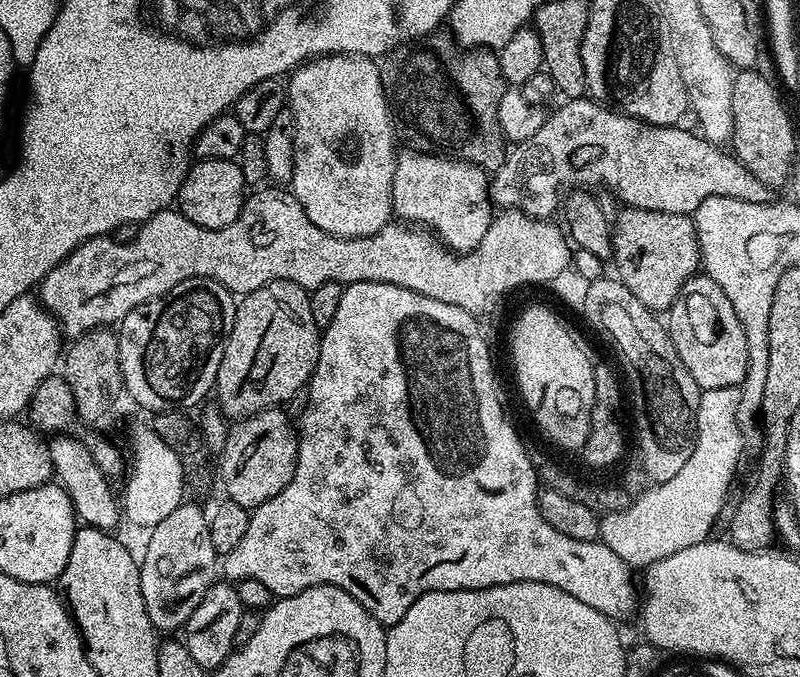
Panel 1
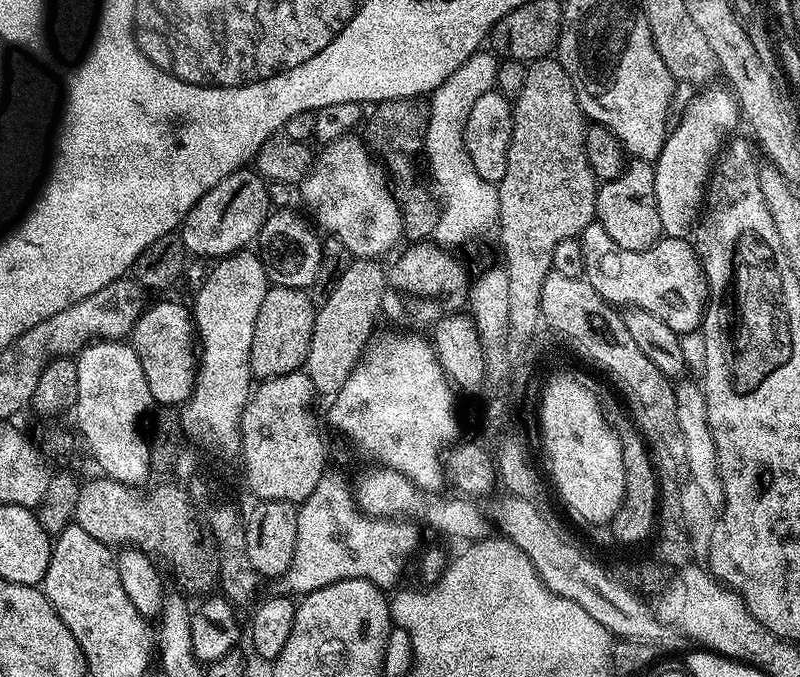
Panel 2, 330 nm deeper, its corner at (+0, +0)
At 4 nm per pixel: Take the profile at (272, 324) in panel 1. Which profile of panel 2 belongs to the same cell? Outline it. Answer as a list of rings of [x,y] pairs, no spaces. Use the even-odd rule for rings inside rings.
[[[269,287],[266,298],[262,298],[262,310],[258,310],[258,322],[254,322],[254,342],[250,346],[253,377],[281,376],[303,369],[316,311],[317,305],[307,291]]]

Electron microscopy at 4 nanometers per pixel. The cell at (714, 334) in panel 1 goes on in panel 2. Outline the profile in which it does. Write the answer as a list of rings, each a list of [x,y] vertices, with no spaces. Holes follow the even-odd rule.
[[[598,222],[587,224],[580,233],[583,279],[603,300],[613,306],[631,306],[654,314],[677,334],[694,332],[701,327],[708,302],[708,283],[696,255],[687,239],[662,238],[650,250],[622,250]]]

